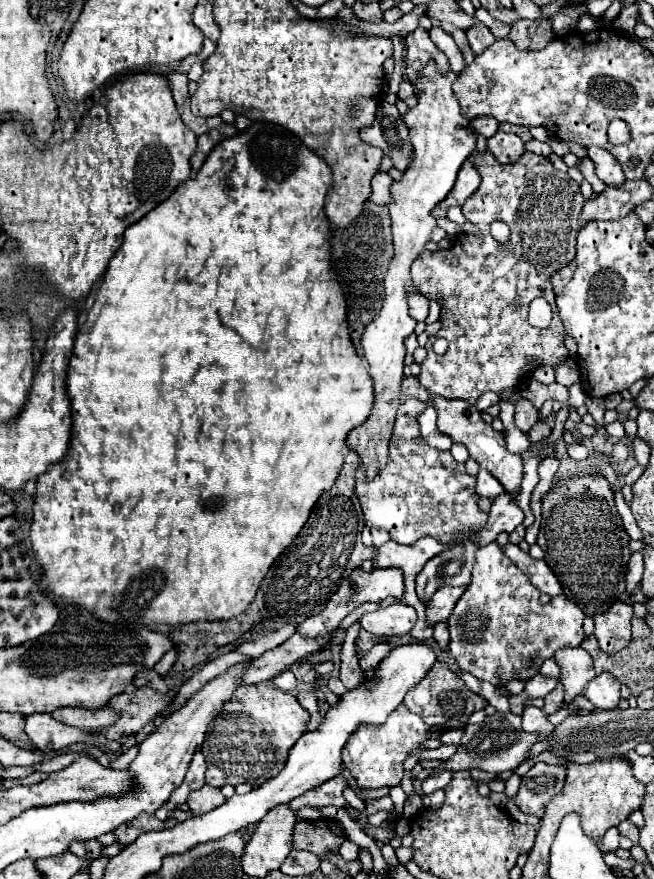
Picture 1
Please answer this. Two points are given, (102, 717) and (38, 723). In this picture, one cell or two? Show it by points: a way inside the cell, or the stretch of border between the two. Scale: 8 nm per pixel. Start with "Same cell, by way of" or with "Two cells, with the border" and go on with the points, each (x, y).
Two cells, with the border (51, 713), (51, 716), (53, 716), (55, 720), (58, 720), (59, 722), (66, 724), (67, 726), (85, 729), (88, 732), (97, 733)

